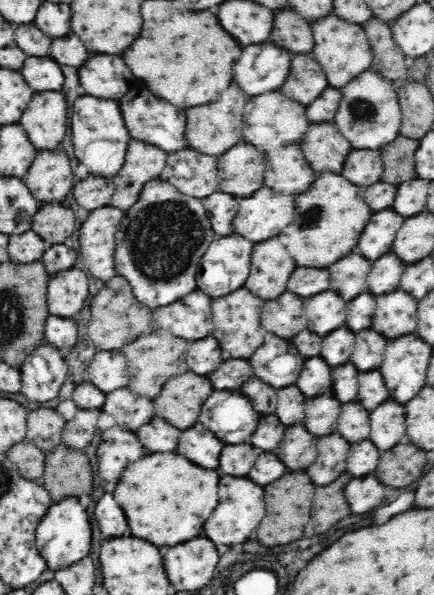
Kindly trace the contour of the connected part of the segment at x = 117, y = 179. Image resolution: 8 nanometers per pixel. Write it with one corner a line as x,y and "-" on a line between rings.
133,140
121,171
111,177
115,186
112,205
124,211
132,208
140,199
144,185
160,179
167,160
167,152

